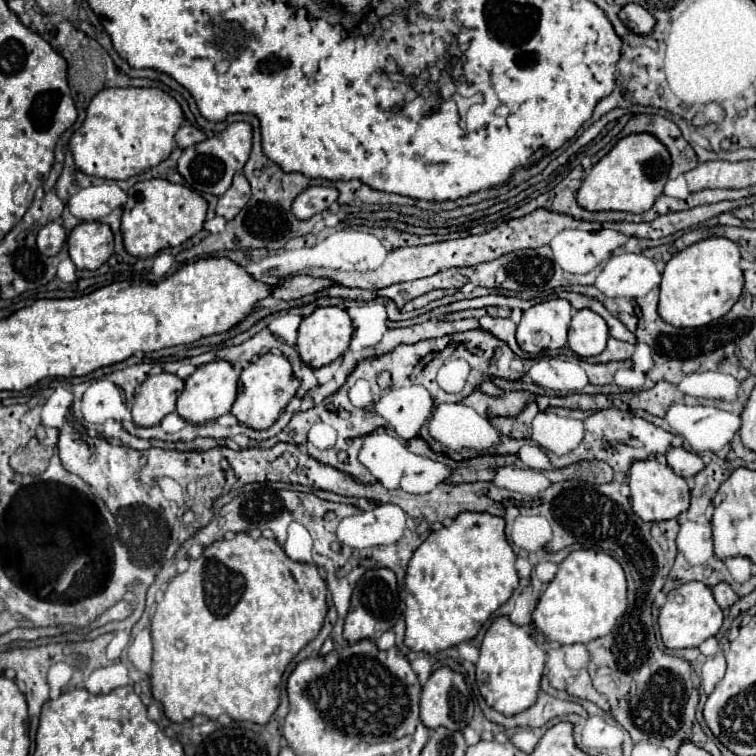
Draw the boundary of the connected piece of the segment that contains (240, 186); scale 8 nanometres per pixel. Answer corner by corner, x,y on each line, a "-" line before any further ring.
235,175
233,185
229,187
229,191
219,197
215,213
225,217
227,221
231,221
249,203
249,199
251,199
249,181
245,179
245,175

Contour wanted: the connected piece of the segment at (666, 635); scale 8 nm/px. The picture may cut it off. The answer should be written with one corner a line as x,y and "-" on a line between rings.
691,581
673,589
667,595
667,601
661,607
657,621
659,621
661,641
667,649
687,649
687,647
699,647
705,639
715,637
719,633
723,623
723,611
715,603
713,593
707,585
699,581

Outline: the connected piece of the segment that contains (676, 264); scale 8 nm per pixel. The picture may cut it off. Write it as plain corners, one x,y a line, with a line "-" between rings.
709,237
703,239
699,243
693,243
691,247
679,251
677,255
671,257
671,261
665,265
663,271
663,279
661,279
661,293
659,293
659,317
673,325
673,327
703,327
709,325
711,321
721,319
733,305
735,301
741,297
743,291
743,271
739,267
741,255
739,255
739,247
725,239
725,237

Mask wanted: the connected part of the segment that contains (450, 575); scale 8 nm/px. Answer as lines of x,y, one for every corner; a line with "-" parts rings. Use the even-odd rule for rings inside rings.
461,513
453,525
449,527
443,527
441,531
437,533
431,533
423,545
413,553
413,557
409,559
409,567
406,569
405,575
405,587
407,589
407,597
405,597
405,645
411,649
411,651
425,651
429,655
437,653
437,651
443,651
443,649
449,649
449,647
455,647
463,641
471,641
475,639
475,635
479,633
479,629
483,627
483,623
503,605
509,601
509,597
513,595
513,591
517,589
519,585
519,577
517,577
517,569
515,569
515,553
511,549
511,545
507,543
505,539
505,521
501,517
495,517
495,515
489,515
489,513

